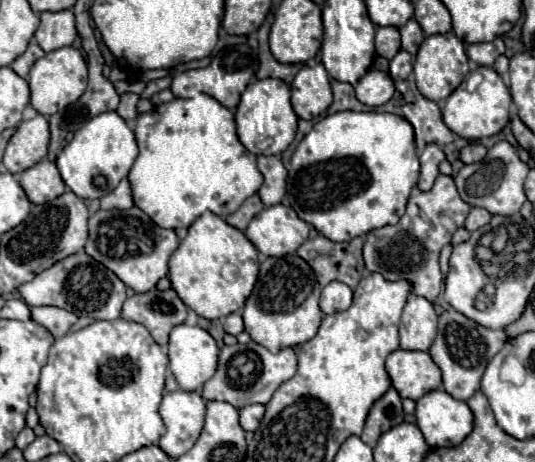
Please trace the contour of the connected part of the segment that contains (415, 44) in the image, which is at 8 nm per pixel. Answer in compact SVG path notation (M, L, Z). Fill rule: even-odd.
M411 18L403 28L399 28L399 32L401 32L401 48L411 56L415 56L419 50L419 44L425 38L421 26L415 22L415 18Z

